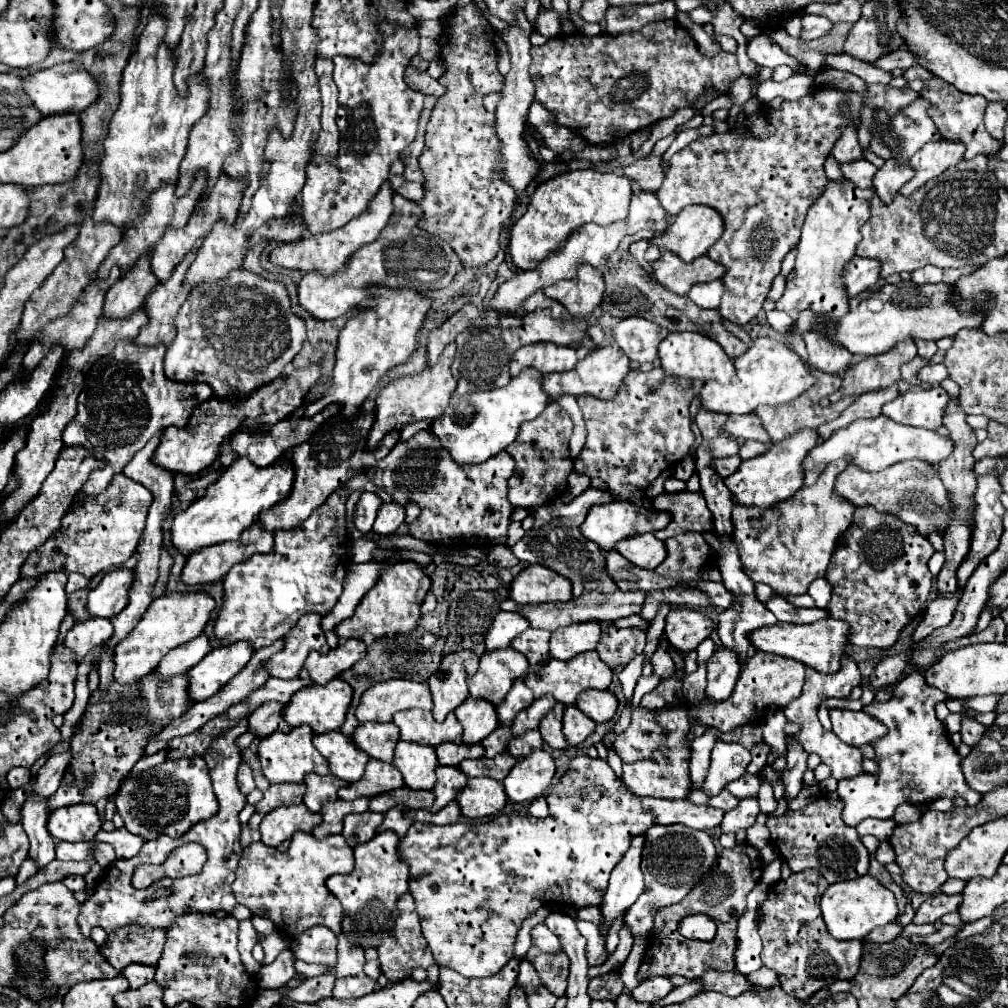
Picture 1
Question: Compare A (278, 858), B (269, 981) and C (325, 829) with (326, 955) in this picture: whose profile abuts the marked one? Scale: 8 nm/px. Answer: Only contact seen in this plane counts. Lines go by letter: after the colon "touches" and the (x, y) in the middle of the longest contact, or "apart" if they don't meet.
A: touches (311, 928)
B: touches (293, 953)
C: apart

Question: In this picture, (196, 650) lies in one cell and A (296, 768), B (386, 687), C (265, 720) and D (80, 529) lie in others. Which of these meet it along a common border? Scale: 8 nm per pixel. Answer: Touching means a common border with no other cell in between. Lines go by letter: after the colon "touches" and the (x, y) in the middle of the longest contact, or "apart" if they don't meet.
A: apart
B: apart
C: apart
D: apart

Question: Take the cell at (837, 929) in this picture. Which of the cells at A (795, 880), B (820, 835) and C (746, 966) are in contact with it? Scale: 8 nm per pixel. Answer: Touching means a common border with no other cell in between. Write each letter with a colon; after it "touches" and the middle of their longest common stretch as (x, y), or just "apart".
A: touches (825, 925)
B: touches (848, 879)
C: apart

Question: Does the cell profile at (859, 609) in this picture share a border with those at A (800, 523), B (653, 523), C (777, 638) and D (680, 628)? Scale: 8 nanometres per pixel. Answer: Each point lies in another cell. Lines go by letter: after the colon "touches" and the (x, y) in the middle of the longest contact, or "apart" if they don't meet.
A: touches (839, 541)
B: apart
C: touches (842, 621)
D: apart

